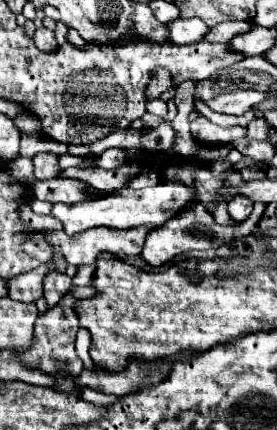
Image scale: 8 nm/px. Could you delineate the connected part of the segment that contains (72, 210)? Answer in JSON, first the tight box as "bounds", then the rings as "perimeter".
{"bounds":[51,181,197,235],"perimeter":[[[167,181],[161,185],[157,183],[155,187],[145,187],[141,191],[119,189],[113,195],[87,201],[87,203],[79,203],[79,205],[69,205],[69,207],[63,203],[55,203],[51,209],[51,215],[63,223],[63,231],[67,231],[67,235],[77,235],[91,227],[101,227],[101,225],[111,227],[111,229],[133,229],[139,225],[161,227],[167,219],[177,215],[181,209],[193,205],[195,201],[197,201],[195,189],[189,189],[183,183]]]}

